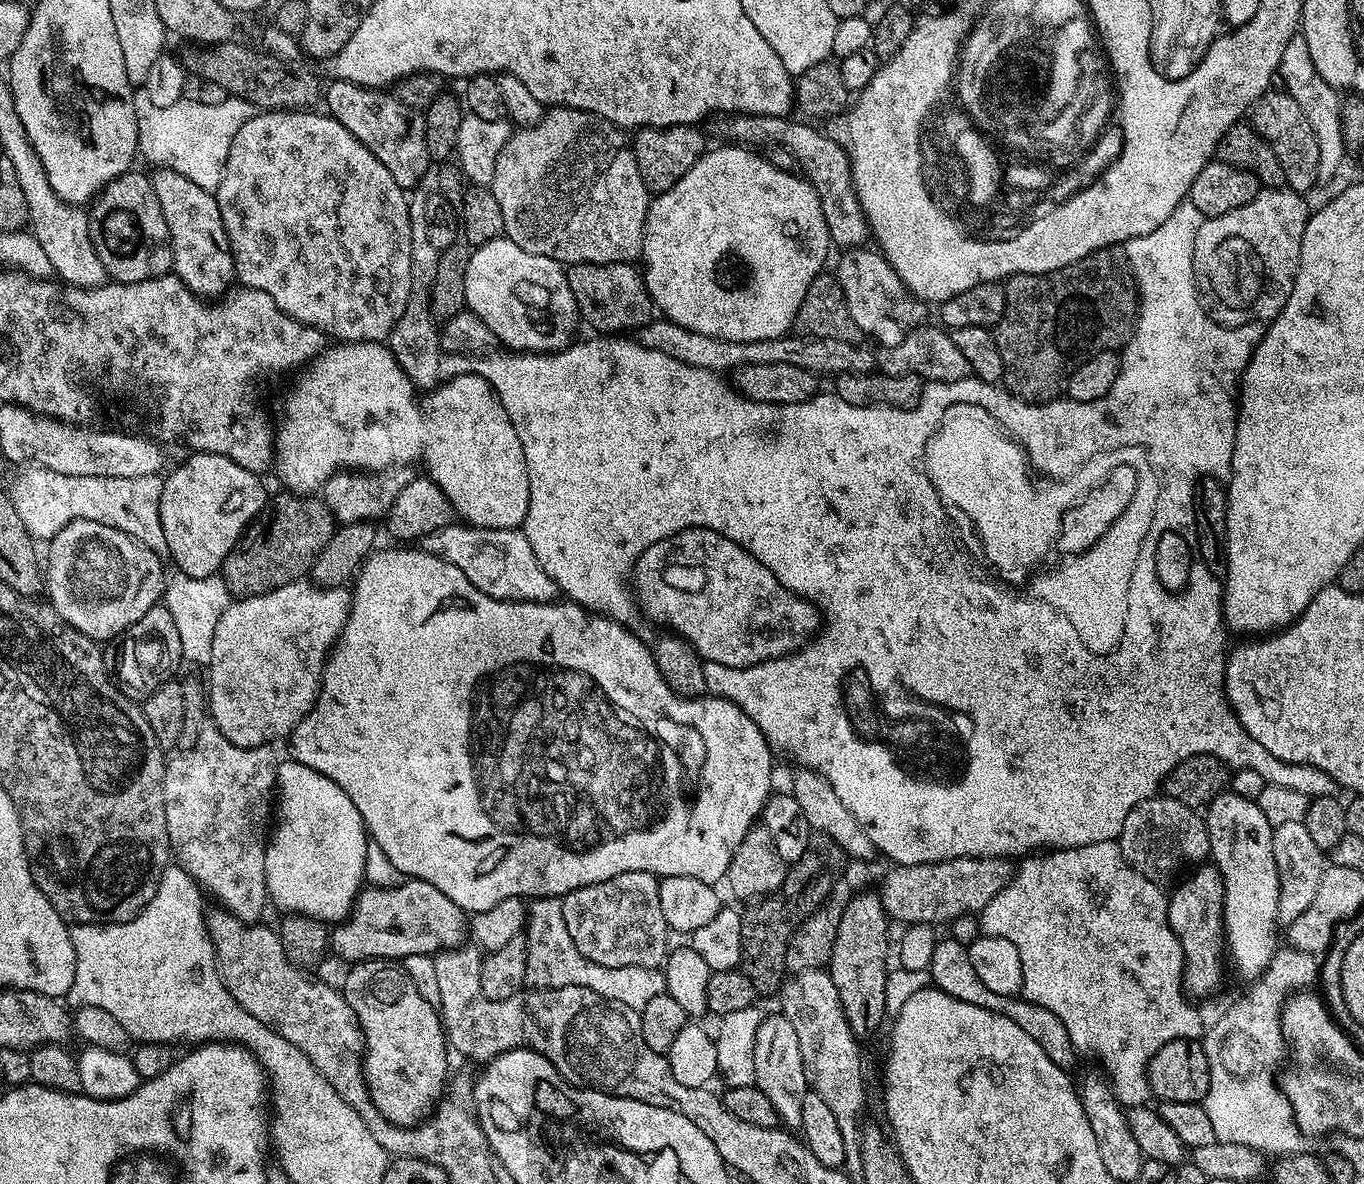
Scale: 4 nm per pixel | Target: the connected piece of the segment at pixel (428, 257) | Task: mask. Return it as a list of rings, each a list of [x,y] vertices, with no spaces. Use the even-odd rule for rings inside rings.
[[[412,196],[408,213],[410,214],[410,274],[412,275],[412,296],[408,300],[408,309],[398,318],[398,322],[388,335],[387,345],[391,348],[394,358],[402,366],[402,370],[412,379],[413,385],[420,390],[428,390],[441,379],[440,334],[437,321],[429,311],[432,299],[432,283],[434,274],[438,274],[438,258],[441,249],[433,246],[426,231],[426,206],[424,196]]]

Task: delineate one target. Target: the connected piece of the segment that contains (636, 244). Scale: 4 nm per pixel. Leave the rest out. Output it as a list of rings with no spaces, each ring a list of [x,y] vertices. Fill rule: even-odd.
[[[552,106],[545,111],[544,116],[534,126],[513,131],[512,136],[502,146],[501,153],[497,156],[497,165],[490,187],[494,198],[498,198],[498,207],[502,209],[503,235],[507,239],[513,240],[518,246],[522,246],[522,250],[526,250],[530,254],[558,260],[565,266],[573,264],[632,264],[641,259],[640,251],[642,250],[644,223],[648,213],[650,193],[638,170],[638,162],[632,153],[632,145],[625,129],[610,123],[598,114],[577,108]]]

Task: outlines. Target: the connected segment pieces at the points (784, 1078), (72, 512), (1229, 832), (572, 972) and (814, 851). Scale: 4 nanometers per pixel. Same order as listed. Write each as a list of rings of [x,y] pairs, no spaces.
[[[783,1014],[767,1015],[758,1028],[754,1044],[754,1072],[756,1087],[768,1097],[781,1123],[789,1129],[799,1129],[802,1118],[802,1098],[810,1090],[802,1066],[802,1050],[798,1034]]]
[[[29,467],[10,487],[14,510],[22,518],[22,526],[37,542],[47,542],[75,520],[102,522],[122,530],[142,546],[154,550],[162,558],[167,557],[166,534],[162,534],[160,495],[163,479],[159,475],[142,478],[74,478],[70,474],[58,474],[49,468]]]
[[[1230,790],[1214,797],[1206,808],[1208,838],[1214,845],[1214,863],[1222,873],[1224,882],[1224,939],[1230,964],[1236,967],[1244,982],[1257,980],[1268,968],[1272,955],[1276,952],[1276,928],[1280,919],[1280,875],[1274,862],[1272,845],[1273,826],[1262,814],[1257,801],[1247,800]]]
[[[542,896],[528,904],[526,925],[528,947],[526,949],[526,981],[532,988],[561,988],[562,986],[582,986],[594,989],[599,996],[617,1000],[634,1009],[641,1009],[654,998],[665,995],[664,974],[660,968],[642,966],[622,966],[611,968],[598,962],[590,962],[574,946],[562,918],[562,906],[555,896]]]
[[[812,832],[808,838],[806,854],[798,858],[788,869],[780,891],[753,903],[748,913],[738,920],[738,968],[750,978],[754,990],[761,997],[775,997],[786,980],[786,950],[795,925],[801,924],[818,905],[824,903],[825,896],[832,892],[846,857],[842,846],[834,842],[825,832]]]

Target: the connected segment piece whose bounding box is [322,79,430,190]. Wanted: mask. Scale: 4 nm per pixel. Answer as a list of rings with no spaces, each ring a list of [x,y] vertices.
[[[333,79],[331,83],[322,92],[322,104],[327,115],[346,126],[346,130],[350,130],[350,134],[354,134],[362,146],[370,149],[374,158],[378,158],[378,162],[390,170],[390,175],[400,188],[411,190],[430,167],[423,115],[402,103],[391,91],[363,88],[349,80]]]

